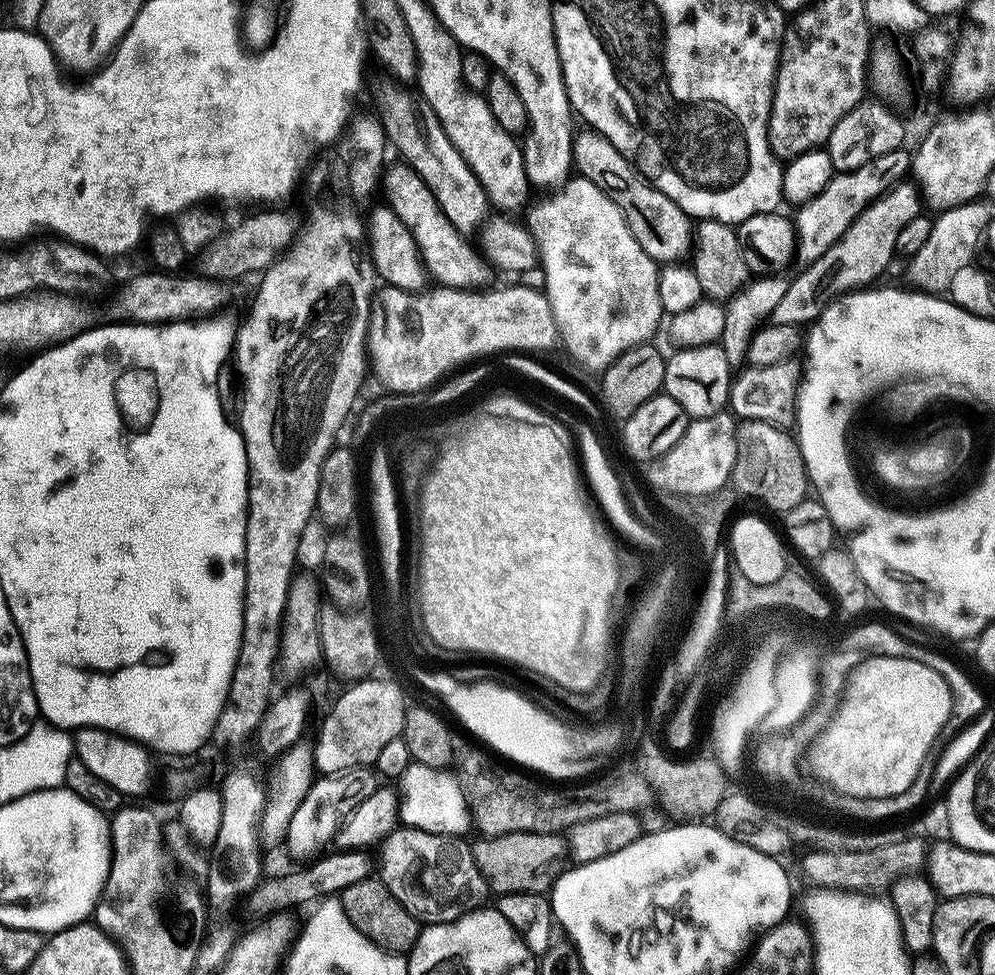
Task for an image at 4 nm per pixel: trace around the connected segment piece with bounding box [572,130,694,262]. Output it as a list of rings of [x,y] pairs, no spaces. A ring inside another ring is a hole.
[[[591,130],[583,131],[577,131],[572,142],[575,171],[583,179],[594,182],[594,186],[604,189],[604,193],[612,199],[614,206],[622,210],[630,226],[630,234],[638,238],[638,246],[642,246],[642,250],[646,250],[646,254],[650,254],[652,260],[657,262],[683,261],[684,255],[687,252],[689,255],[694,248],[693,221],[673,200],[666,198],[662,190],[658,190],[644,179],[605,136]]]

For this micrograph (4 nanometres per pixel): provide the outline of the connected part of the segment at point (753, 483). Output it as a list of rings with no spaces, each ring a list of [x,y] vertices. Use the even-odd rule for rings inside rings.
[[[746,420],[736,430],[736,461],[732,467],[731,483],[741,497],[749,496],[752,500],[761,500],[772,512],[783,514],[790,511],[798,502],[802,502],[810,492],[808,472],[804,469],[804,459],[800,453],[799,443],[787,436],[779,424],[765,420]]]

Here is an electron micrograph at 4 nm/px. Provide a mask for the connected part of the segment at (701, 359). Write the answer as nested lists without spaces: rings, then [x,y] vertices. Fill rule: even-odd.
[[[719,343],[702,345],[697,348],[681,348],[672,352],[666,360],[663,391],[692,420],[710,418],[729,407],[728,396],[732,392],[734,369],[727,364],[726,354]]]

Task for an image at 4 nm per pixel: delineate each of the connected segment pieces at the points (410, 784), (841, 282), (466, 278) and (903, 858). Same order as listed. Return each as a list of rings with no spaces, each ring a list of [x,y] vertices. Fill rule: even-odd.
[[[415,762],[409,765],[404,772],[404,790],[401,789],[399,797],[399,819],[409,828],[433,832],[436,836],[463,837],[464,831],[473,827],[474,819],[459,779],[442,768]]]
[[[897,183],[889,187],[884,195],[876,197],[851,222],[840,240],[817,260],[809,263],[796,277],[791,277],[786,294],[777,308],[773,310],[771,319],[778,324],[795,324],[808,326],[819,321],[820,313],[841,296],[857,290],[867,289],[875,285],[876,280],[888,268],[892,256],[897,255],[896,243],[902,226],[915,216],[921,215],[922,198],[913,184]]]
[[[434,195],[430,198],[428,216],[424,216],[424,224],[416,228],[412,235],[416,239],[416,248],[420,252],[421,261],[427,275],[436,279],[437,285],[446,288],[463,288],[465,290],[484,290],[494,275],[494,269],[475,247],[467,244],[462,233],[455,228],[450,219],[443,213],[439,201]]]
[[[909,835],[902,842],[865,853],[834,854],[812,850],[804,860],[804,872],[821,887],[840,887],[849,891],[887,889],[899,876],[915,873],[926,864],[926,844]]]

